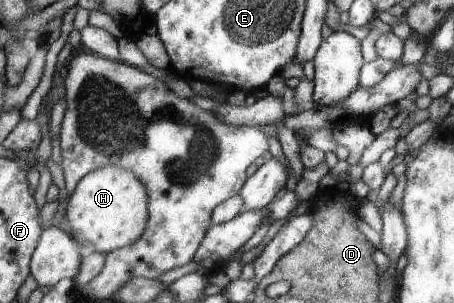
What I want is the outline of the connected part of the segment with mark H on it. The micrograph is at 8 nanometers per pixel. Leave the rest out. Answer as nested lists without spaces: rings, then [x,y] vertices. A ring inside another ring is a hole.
[[[111,164],[92,171],[79,183],[67,208],[67,218],[73,235],[60,226],[45,227],[42,241],[34,253],[32,275],[41,287],[59,285],[65,277],[72,280],[81,273],[86,252],[111,253],[132,246],[142,237],[149,221],[149,191],[146,184],[129,168]]]

